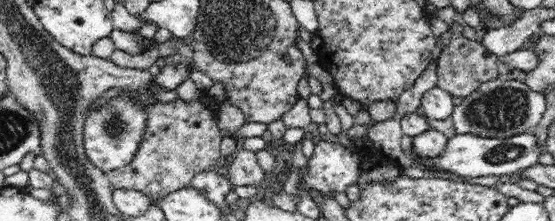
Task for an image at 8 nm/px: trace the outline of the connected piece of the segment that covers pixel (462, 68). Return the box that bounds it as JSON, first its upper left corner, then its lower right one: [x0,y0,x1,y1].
[437,36,501,97]

